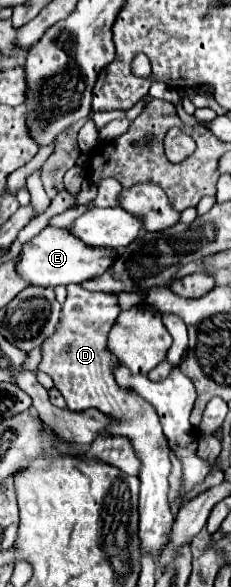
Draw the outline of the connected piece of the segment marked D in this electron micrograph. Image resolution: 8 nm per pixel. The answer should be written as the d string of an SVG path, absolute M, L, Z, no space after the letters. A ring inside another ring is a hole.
M68 285L66 289L68 289L68 297L62 305L60 327L52 337L44 341L42 361L38 369L52 377L54 385L64 395L70 411L84 411L90 407L100 409L102 413L110 415L116 421L108 433L124 435L132 441L134 451L142 461L142 471L138 475L140 477L140 505L138 505L140 553L142 557L152 555L152 559L158 559L162 547L166 545L174 521L168 505L168 491L170 491L168 475L172 471L170 447L166 443L154 407L146 403L140 395L120 389L110 371L110 367L118 363L116 357L106 347L106 337L110 333L110 327L114 325L120 313L116 297L110 293L86 291L82 289L82 285Z

